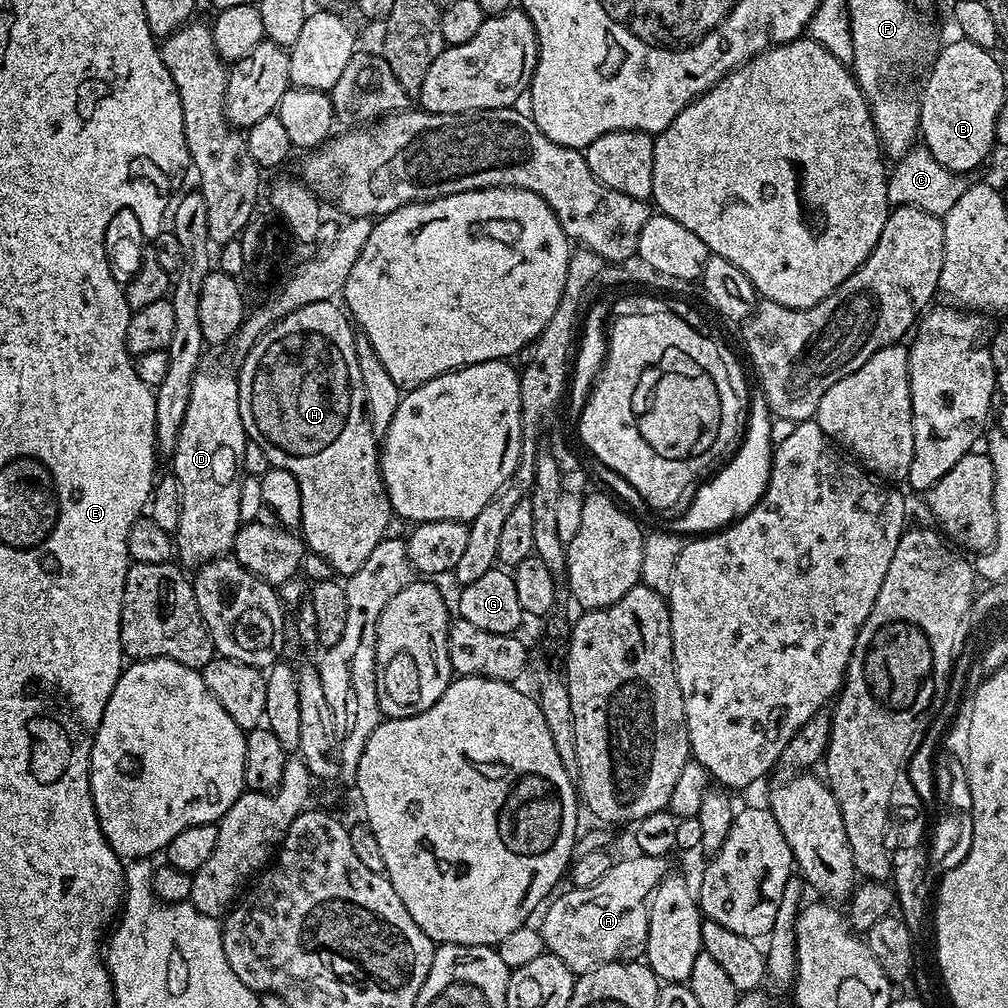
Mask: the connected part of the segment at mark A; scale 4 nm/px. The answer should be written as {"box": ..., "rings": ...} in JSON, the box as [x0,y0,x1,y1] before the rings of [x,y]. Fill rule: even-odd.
{"box":[538,854,664,976],"rings":[[[632,854],[629,860],[617,859],[594,886],[569,887],[568,892],[557,895],[543,909],[544,922],[538,928],[545,949],[578,976],[600,964],[639,959],[647,949],[649,932],[647,919],[642,918],[642,905],[664,879],[664,863],[659,856]]]}

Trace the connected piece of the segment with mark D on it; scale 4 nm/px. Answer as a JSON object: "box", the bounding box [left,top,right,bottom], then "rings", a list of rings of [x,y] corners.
{"box":[170,368,246,570],"rings":[[[216,368],[197,371],[192,380],[186,402],[186,412],[178,430],[176,445],[170,454],[171,475],[176,477],[180,491],[180,517],[174,533],[174,552],[185,569],[195,570],[200,565],[216,560],[231,549],[236,532],[240,528],[239,492],[242,476],[242,458],[246,433],[242,426],[242,414],[238,406],[238,379]]]}

